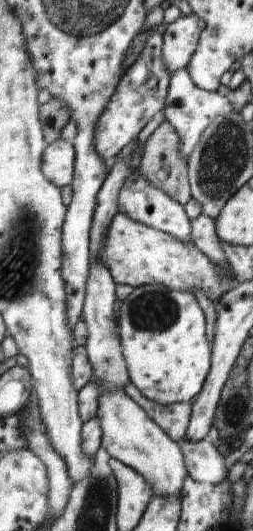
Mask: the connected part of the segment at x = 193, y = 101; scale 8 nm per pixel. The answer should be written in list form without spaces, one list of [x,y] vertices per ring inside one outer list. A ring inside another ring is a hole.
[[[178,69],[172,73],[172,79],[168,83],[168,93],[166,94],[166,105],[163,113],[168,123],[178,132],[180,136],[179,151],[188,159],[194,146],[198,144],[204,129],[210,125],[212,119],[218,115],[227,115],[234,113],[234,107],[224,92],[209,92],[198,88],[192,79],[190,73],[184,69]]]

